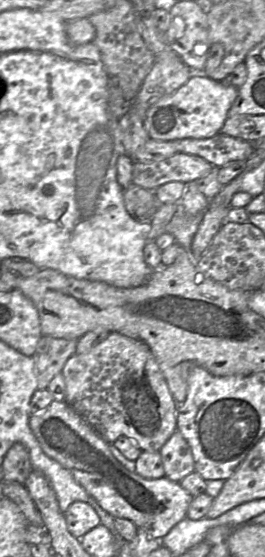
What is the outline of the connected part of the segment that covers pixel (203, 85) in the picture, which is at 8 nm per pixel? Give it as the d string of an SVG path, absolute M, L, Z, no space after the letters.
M195 73L179 89L147 110L145 128L151 139L160 141L211 138L221 132L237 96L238 88L235 86L210 79L204 73Z

